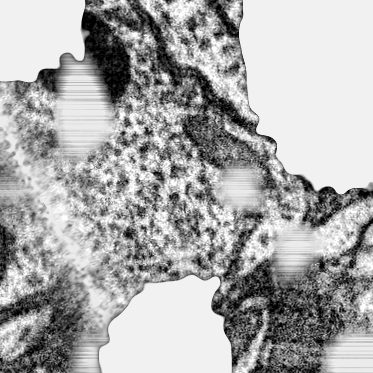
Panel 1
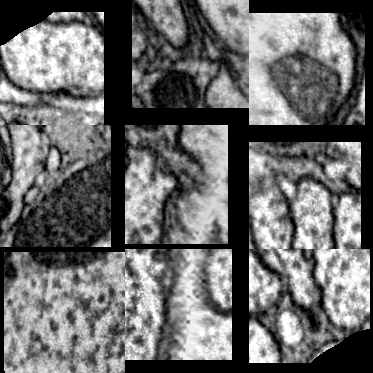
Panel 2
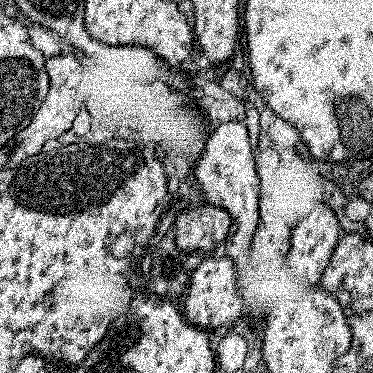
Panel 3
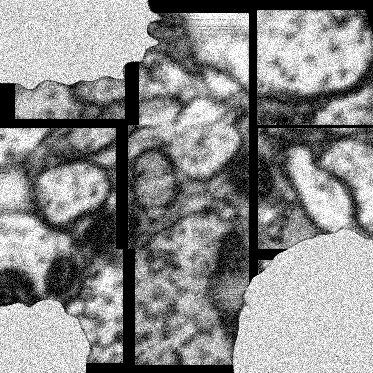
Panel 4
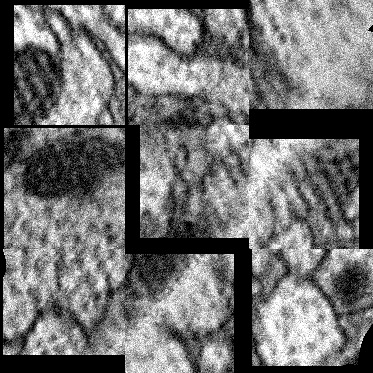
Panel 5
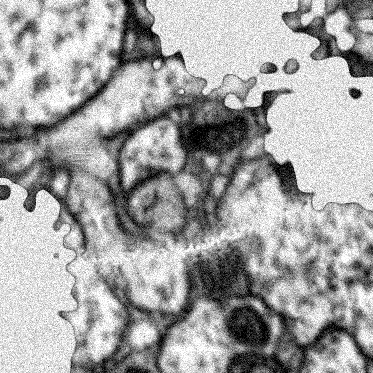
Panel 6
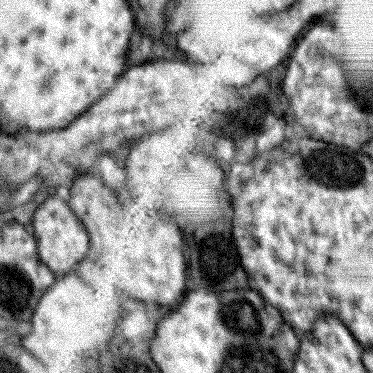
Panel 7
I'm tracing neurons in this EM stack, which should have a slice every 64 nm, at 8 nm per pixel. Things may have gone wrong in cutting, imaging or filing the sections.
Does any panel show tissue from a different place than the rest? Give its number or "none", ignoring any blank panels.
1

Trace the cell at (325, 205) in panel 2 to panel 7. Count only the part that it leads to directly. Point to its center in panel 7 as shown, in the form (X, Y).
(62, 237)

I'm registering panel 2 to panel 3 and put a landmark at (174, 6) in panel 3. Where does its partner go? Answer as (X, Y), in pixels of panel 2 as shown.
(82, 26)

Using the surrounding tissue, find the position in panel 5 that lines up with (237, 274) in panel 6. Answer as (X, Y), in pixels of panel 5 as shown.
(136, 274)

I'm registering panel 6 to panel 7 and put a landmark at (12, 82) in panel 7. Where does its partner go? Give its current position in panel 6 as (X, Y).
(8, 76)

